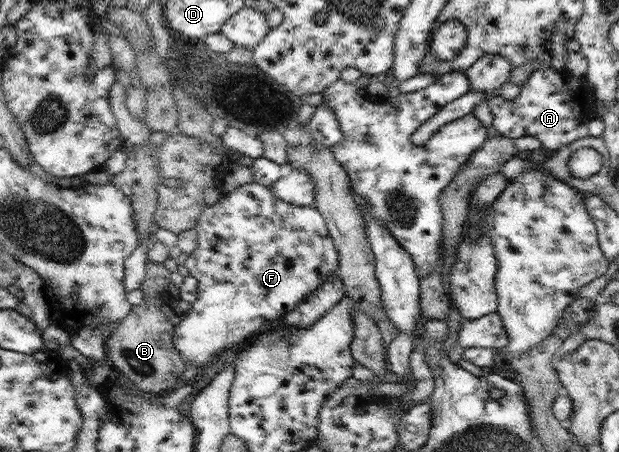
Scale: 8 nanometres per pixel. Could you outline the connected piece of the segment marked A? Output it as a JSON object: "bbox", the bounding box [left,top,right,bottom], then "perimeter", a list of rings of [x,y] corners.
{"bbox":[488,66,595,150],"perimeter":[[[543,66],[531,73],[509,106],[493,106],[491,99],[488,106],[494,116],[492,126],[499,134],[512,139],[535,136],[545,148],[559,150],[590,135],[588,122],[595,115],[594,102],[593,86],[585,75],[577,78],[567,72]]]}

